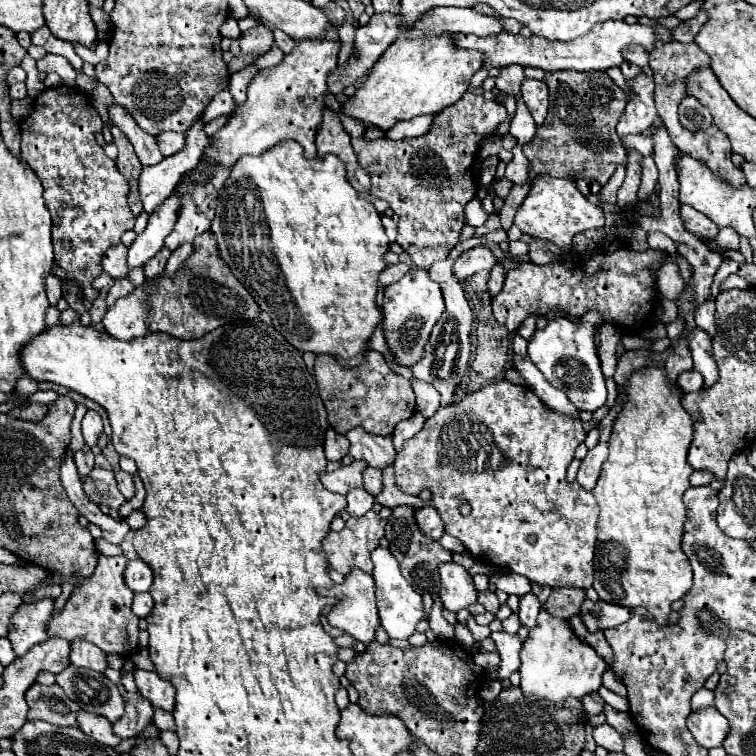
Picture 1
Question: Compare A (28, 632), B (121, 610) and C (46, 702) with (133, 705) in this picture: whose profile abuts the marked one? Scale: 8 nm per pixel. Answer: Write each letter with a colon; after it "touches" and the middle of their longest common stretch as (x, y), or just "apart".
A: apart
B: apart
C: apart

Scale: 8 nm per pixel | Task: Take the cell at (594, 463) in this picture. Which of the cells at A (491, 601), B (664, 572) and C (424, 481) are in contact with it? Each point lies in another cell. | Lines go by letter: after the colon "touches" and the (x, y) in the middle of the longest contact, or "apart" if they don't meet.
A: apart
B: touches (601, 466)
C: touches (583, 487)

